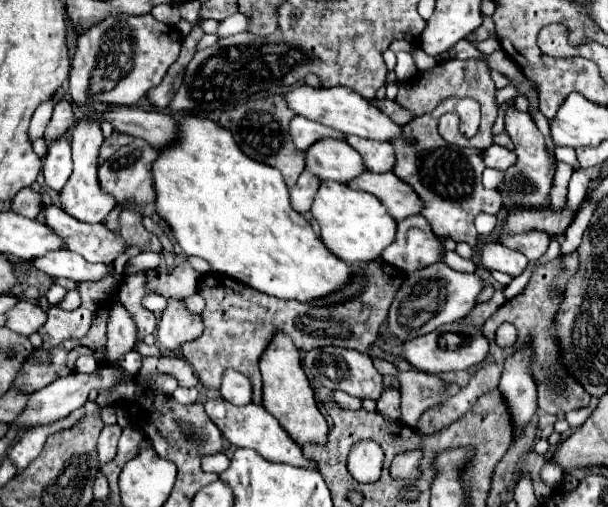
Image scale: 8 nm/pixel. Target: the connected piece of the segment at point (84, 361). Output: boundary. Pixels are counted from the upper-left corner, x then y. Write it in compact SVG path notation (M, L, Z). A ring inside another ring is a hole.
M82 355L78 357L75 363L75 370L82 371L82 373L90 373L96 369L96 359L92 355Z

